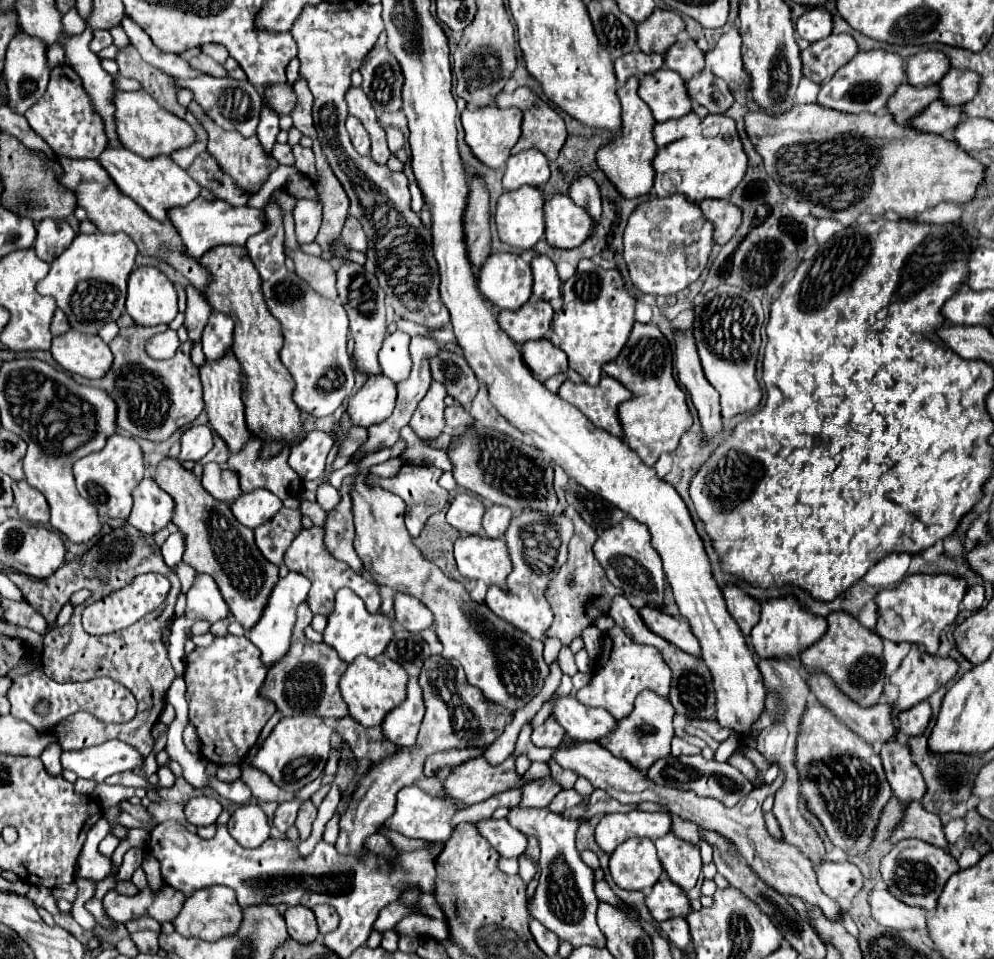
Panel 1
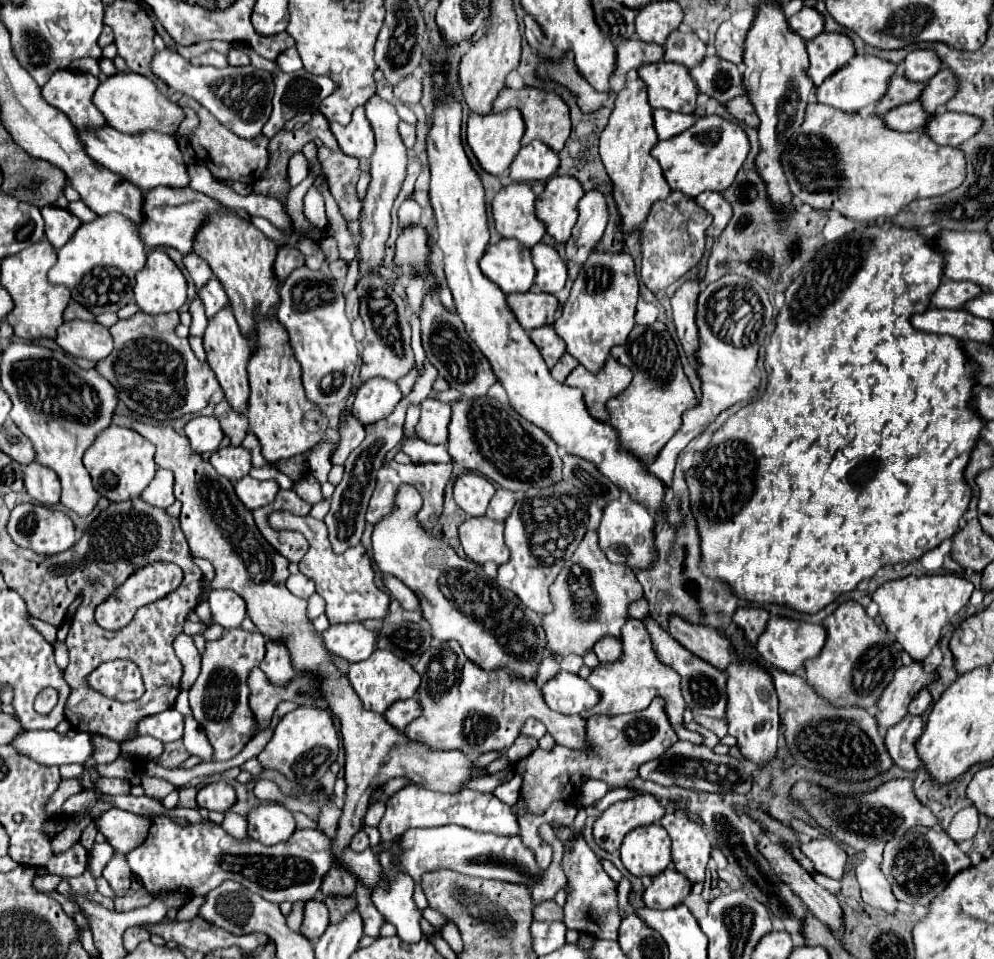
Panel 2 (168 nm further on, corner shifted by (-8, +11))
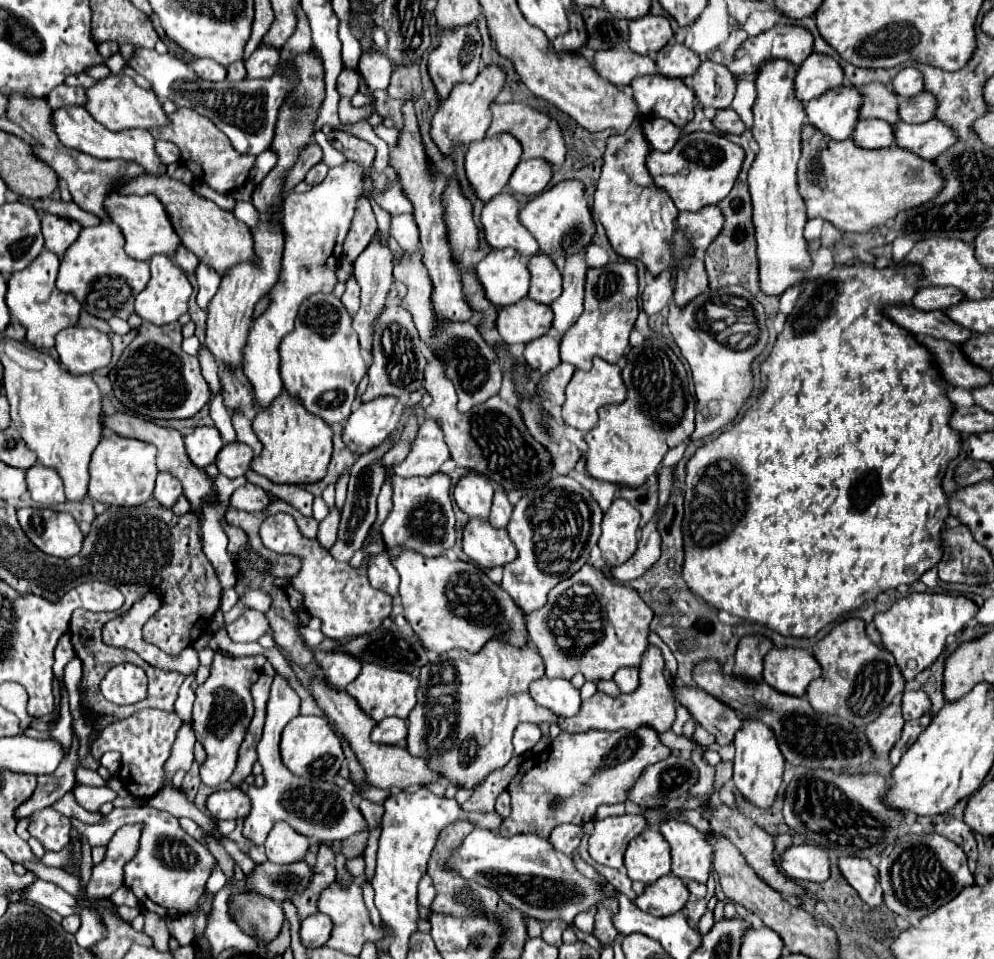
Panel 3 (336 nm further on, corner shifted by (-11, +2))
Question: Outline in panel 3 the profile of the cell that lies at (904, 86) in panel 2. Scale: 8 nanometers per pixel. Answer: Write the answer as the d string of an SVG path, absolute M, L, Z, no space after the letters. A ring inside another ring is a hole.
M870 83L860 87L862 95L864 95L864 103L860 109L860 117L864 119L884 119L890 123L896 123L896 105L898 105L898 97L896 93L892 93L890 87L882 85L882 83Z

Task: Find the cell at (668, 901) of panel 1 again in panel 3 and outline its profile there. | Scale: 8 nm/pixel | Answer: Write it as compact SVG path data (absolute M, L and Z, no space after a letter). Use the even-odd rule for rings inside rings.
M674 875L660 877L656 883L648 885L644 895L636 897L636 905L650 915L674 915L682 911L688 903L688 887Z

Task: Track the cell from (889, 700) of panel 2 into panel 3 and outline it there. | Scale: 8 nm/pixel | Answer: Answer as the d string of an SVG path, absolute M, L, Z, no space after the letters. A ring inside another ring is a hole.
M892 703L882 713L878 715L876 721L866 725L866 737L874 749L874 753L888 753L894 743L900 739L902 733L902 713L900 713L900 703Z

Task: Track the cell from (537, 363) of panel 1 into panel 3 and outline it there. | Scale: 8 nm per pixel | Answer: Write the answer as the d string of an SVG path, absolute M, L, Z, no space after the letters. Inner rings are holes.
M544 335L540 339L534 339L526 345L524 349L524 359L530 367L548 373L556 365L560 365L560 355L558 355L558 341Z

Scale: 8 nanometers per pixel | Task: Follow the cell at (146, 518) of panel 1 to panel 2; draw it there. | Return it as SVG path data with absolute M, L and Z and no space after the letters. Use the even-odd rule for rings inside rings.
M157 468L157 474L155 478L151 480L151 484L143 490L141 498L153 506L159 506L159 508L167 508L175 502L175 496L173 496L173 484L175 484L175 478L173 478L173 472L171 470L165 470L165 468Z

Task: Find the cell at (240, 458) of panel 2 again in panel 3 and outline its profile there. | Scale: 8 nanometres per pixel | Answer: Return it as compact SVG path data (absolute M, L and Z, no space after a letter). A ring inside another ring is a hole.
M230 443L230 445L224 445L224 449L218 453L216 461L218 461L218 471L230 479L234 477L240 477L240 475L246 475L252 465L252 449L248 449L248 445L242 445L242 443Z

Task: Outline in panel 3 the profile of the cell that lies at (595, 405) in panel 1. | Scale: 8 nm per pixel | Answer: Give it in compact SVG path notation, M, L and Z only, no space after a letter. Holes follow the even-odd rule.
M594 357L594 365L590 371L576 371L572 381L566 387L566 401L562 405L562 417L570 427L576 427L584 433L598 425L598 409L610 403L622 403L626 399L626 387L620 377L620 367Z

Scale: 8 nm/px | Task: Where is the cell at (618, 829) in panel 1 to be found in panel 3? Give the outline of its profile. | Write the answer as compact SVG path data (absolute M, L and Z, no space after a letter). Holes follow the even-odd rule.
M624 813L620 817L606 817L602 821L596 821L594 825L596 829L590 837L588 847L590 857L596 863L620 869L628 841L638 837L648 827L648 821L642 813L638 815Z

